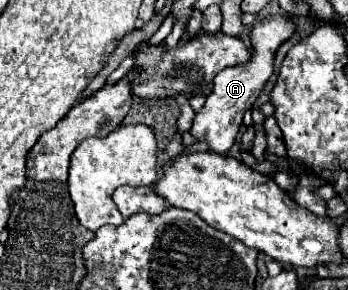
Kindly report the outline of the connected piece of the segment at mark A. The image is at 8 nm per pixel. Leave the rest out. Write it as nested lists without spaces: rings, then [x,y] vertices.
[[[268,16],[264,20],[254,22],[252,30],[248,34],[250,42],[252,42],[252,58],[248,62],[244,62],[244,64],[236,64],[236,66],[224,68],[220,74],[216,74],[214,90],[206,98],[204,108],[196,114],[194,124],[192,124],[192,134],[198,140],[208,142],[212,152],[226,154],[232,148],[234,138],[236,138],[236,134],[240,130],[244,112],[252,108],[252,104],[260,96],[264,84],[268,82],[268,78],[274,72],[276,50],[280,48],[282,42],[290,40],[294,30],[296,30],[296,24],[292,20],[288,20],[288,18],[284,18],[284,16]]]

